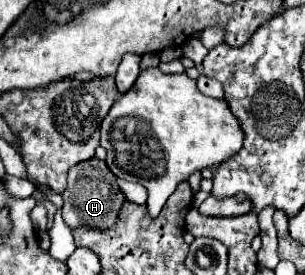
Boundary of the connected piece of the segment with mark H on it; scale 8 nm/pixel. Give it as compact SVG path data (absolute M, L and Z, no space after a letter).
M96 156L70 168L68 188L64 190L62 198L64 198L62 218L72 230L76 230L76 228L106 230L106 228L116 226L116 222L120 218L120 210L126 202L126 196L122 194L120 186L116 184L116 176L108 168L106 160L100 160Z

